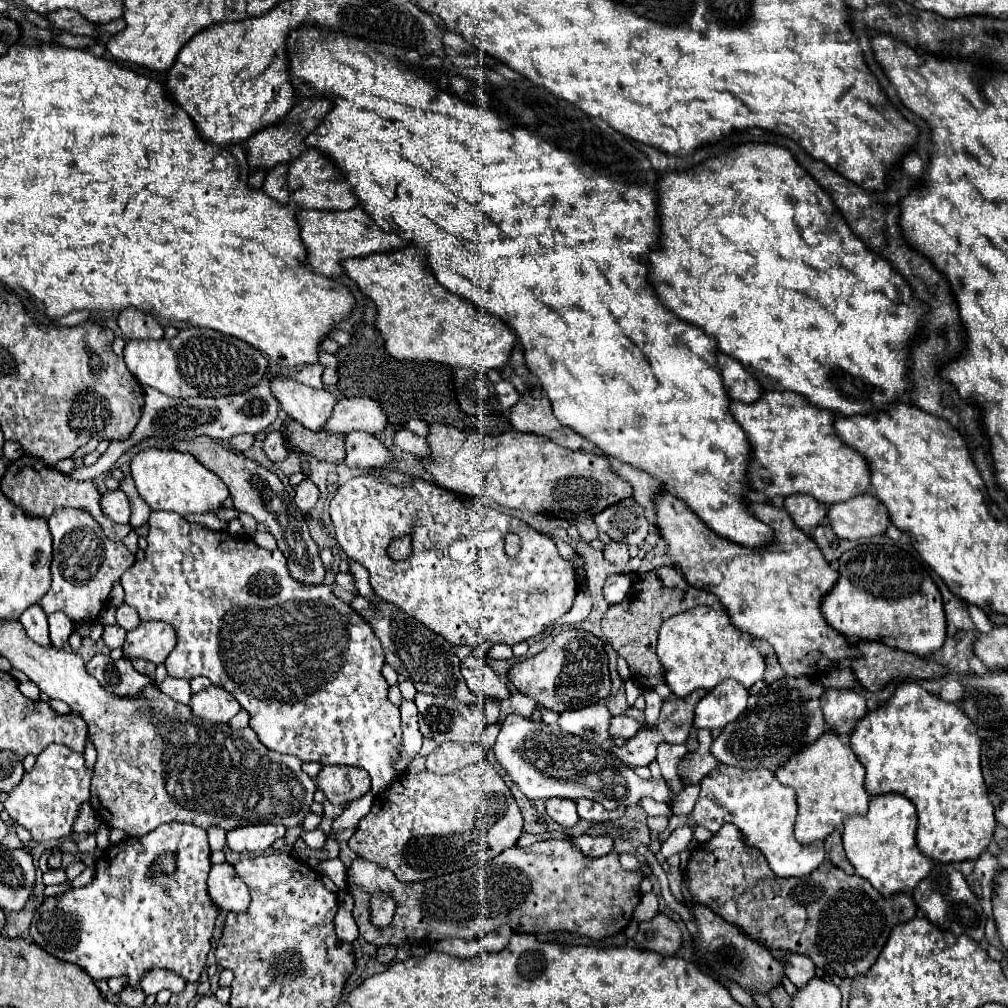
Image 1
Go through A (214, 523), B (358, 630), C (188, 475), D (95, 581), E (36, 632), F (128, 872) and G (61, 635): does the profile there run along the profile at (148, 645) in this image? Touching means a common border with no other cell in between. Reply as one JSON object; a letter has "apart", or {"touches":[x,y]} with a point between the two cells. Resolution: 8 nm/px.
{"A":"apart","B":{"touches":[174,633]},"C":"apart","D":"apart","E":"apart","F":"apart","G":"apart"}

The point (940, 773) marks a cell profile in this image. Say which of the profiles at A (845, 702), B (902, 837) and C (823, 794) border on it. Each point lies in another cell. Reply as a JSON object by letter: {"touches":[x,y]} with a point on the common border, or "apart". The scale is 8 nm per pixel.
{"A":{"touches":[856,723]},"B":{"touches":[917,820]},"C":{"touches":[864,769]}}

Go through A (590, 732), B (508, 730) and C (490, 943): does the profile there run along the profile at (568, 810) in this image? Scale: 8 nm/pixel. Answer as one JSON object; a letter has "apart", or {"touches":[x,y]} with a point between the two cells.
{"A":"apart","B":{"touches":[561,797]},"C":"apart"}

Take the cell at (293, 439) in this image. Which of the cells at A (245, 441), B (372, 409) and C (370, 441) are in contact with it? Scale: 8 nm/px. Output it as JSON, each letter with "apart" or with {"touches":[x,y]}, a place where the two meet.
{"A":"apart","B":{"touches":[332,433]},"C":{"touches":[344,448]}}

